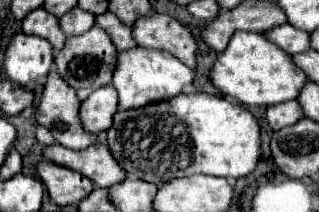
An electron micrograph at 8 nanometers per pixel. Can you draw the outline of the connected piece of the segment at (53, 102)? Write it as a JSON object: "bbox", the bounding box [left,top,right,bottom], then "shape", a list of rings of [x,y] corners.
{"bbox":[36,73,102,149],"shape":[[[50,73],[48,79],[46,79],[46,87],[44,87],[40,105],[38,105],[36,119],[38,119],[40,125],[44,125],[44,127],[50,129],[50,133],[54,135],[54,139],[56,139],[58,145],[68,147],[68,149],[86,149],[92,143],[100,143],[102,135],[100,133],[90,133],[90,131],[86,131],[82,127],[82,121],[78,117],[80,105],[82,105],[82,101],[78,99],[76,91],[58,73]]]}

